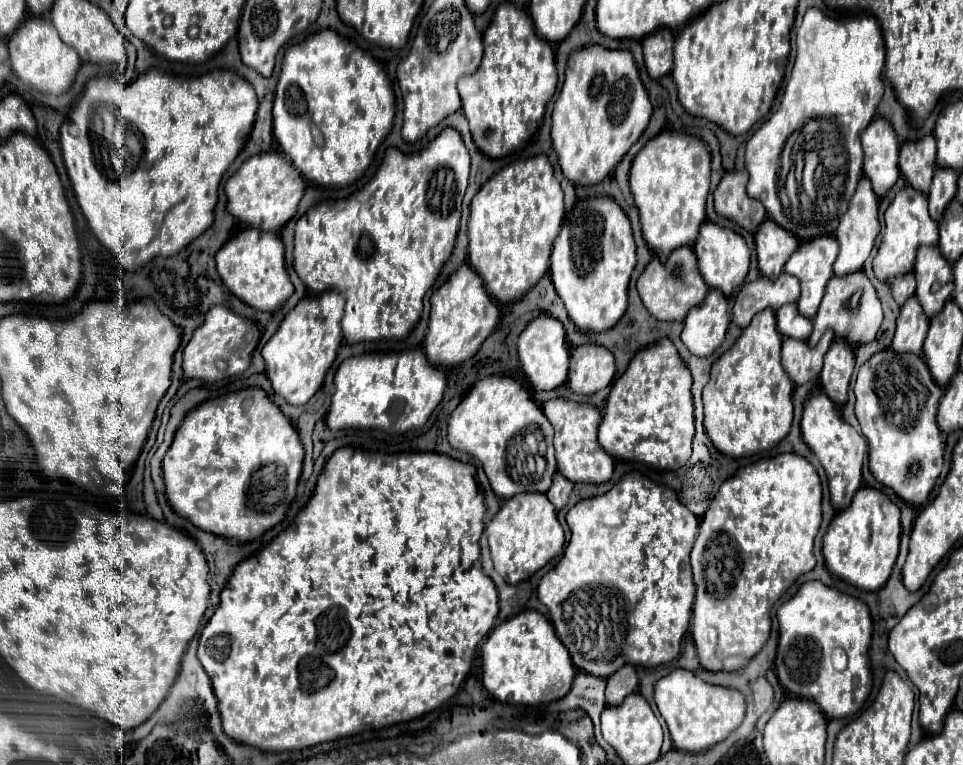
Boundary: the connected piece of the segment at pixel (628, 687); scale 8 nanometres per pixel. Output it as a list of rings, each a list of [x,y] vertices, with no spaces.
[[[623,666],[617,670],[617,674],[611,674],[607,678],[607,690],[605,690],[605,700],[609,706],[619,706],[625,696],[633,694],[637,690],[639,678],[633,666]]]

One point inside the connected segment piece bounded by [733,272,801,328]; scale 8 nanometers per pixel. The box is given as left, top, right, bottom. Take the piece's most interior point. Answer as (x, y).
(763, 293)

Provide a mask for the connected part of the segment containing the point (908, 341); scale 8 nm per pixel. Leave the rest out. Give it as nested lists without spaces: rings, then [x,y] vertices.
[[[913,296],[901,308],[901,316],[897,318],[897,330],[891,348],[895,352],[921,354],[927,330],[929,330],[929,318],[925,316],[919,300]]]

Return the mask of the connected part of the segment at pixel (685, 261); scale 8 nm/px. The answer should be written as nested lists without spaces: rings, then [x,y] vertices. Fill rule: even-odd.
[[[677,248],[669,258],[667,264],[659,262],[659,258],[655,256],[649,266],[645,268],[645,272],[639,276],[637,280],[637,290],[639,296],[645,304],[645,308],[649,310],[649,314],[657,320],[665,320],[665,322],[673,322],[673,320],[683,320],[685,314],[691,310],[691,306],[697,306],[697,302],[701,302],[707,294],[707,284],[699,274],[697,268],[697,258],[693,254],[691,248]],[[693,290],[693,302],[685,302],[685,296],[691,296]]]

